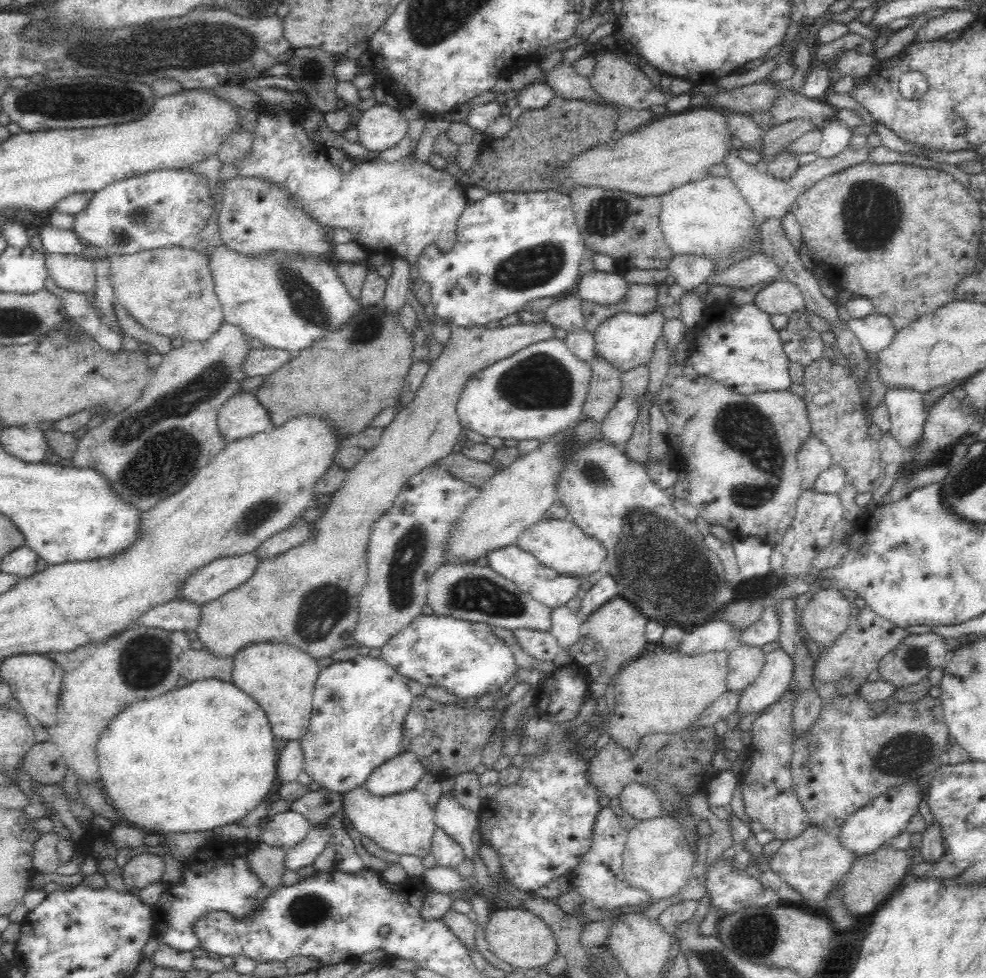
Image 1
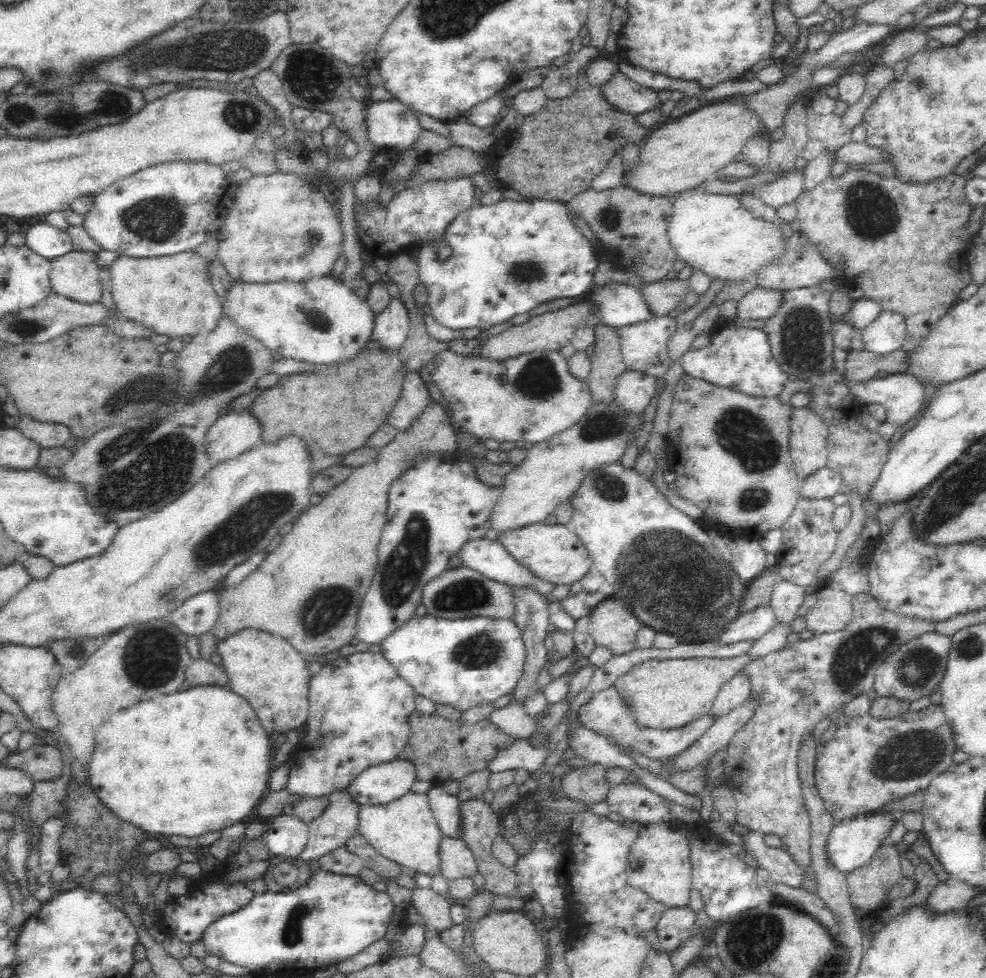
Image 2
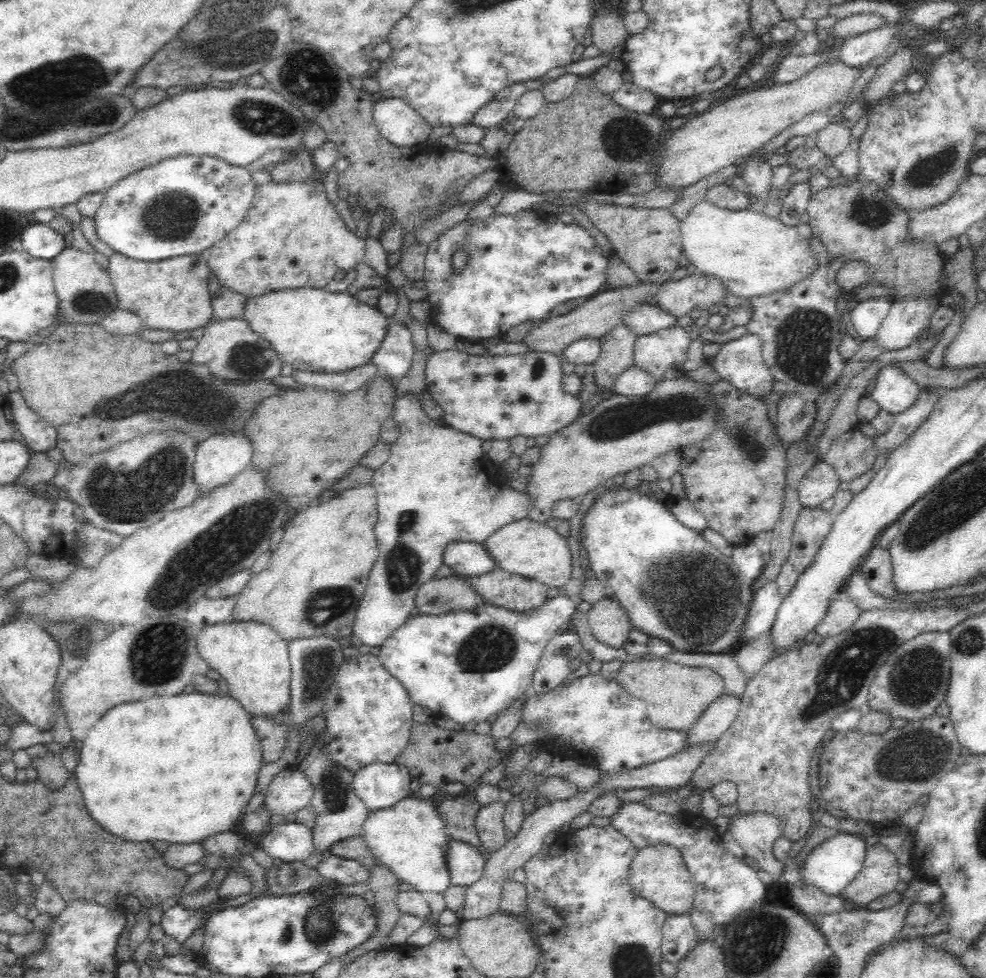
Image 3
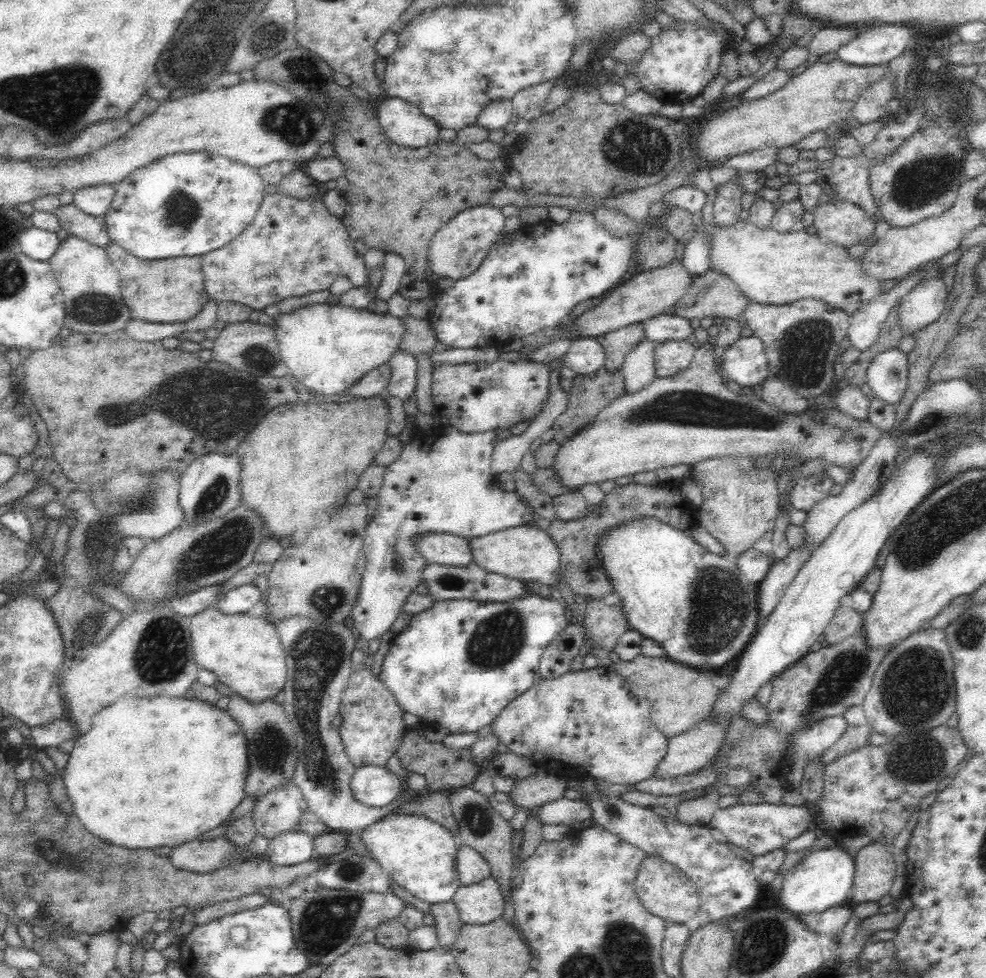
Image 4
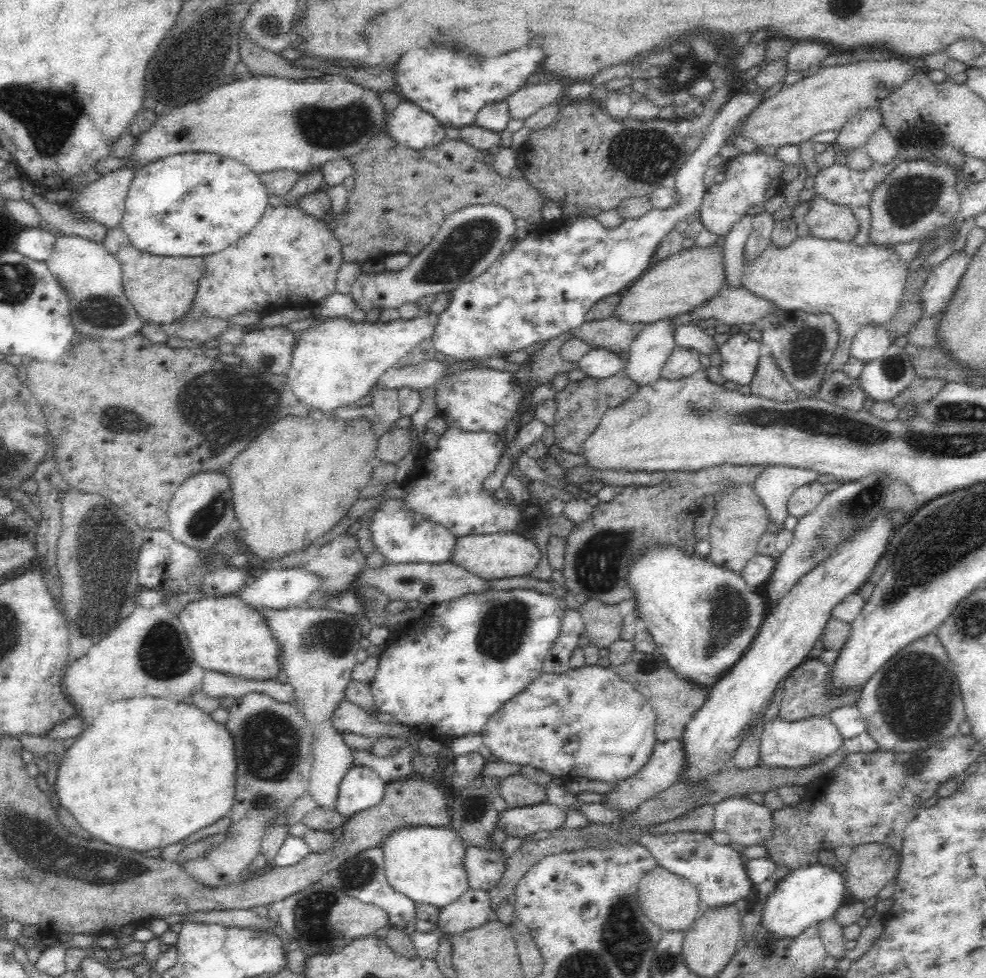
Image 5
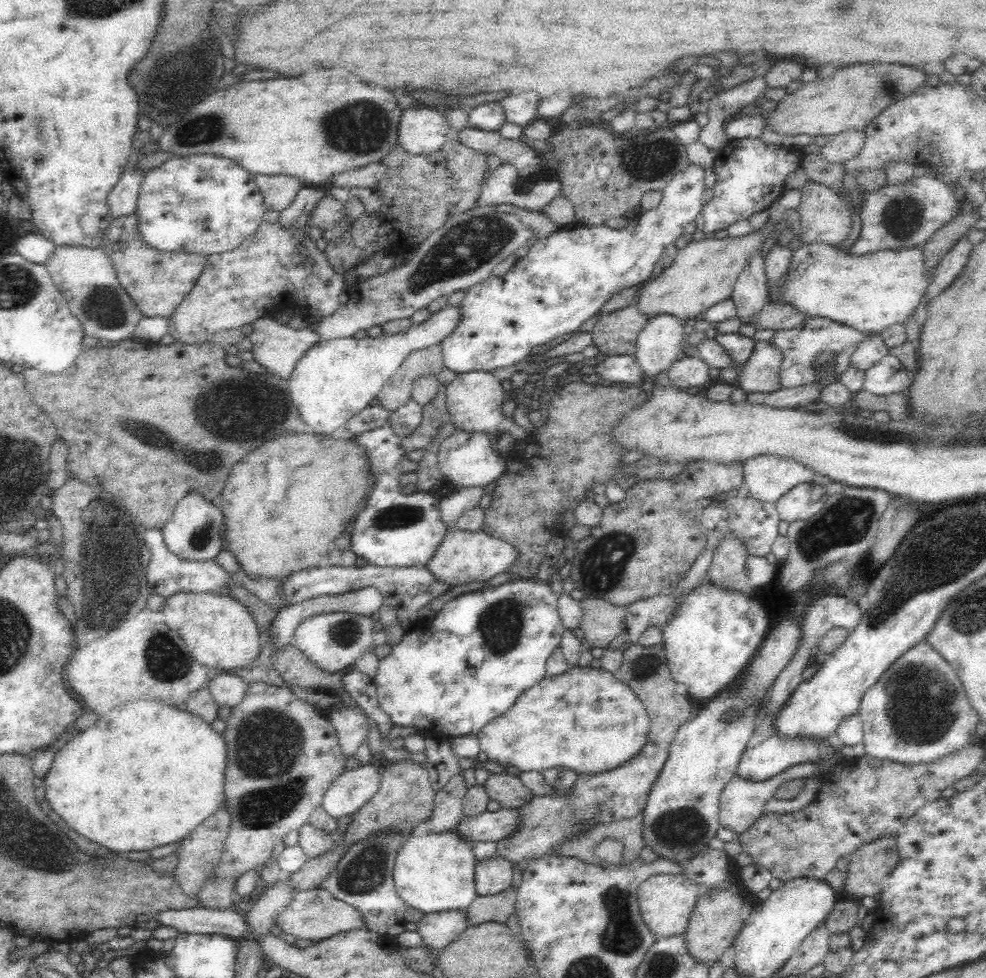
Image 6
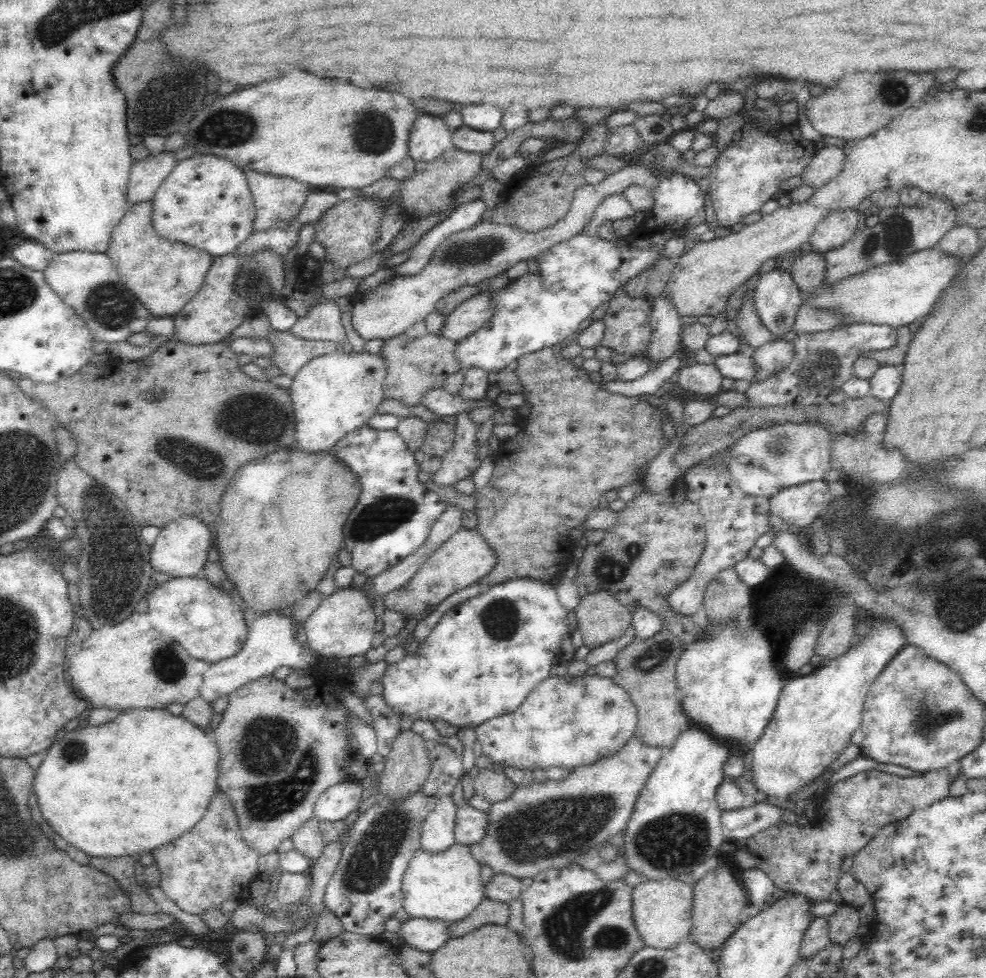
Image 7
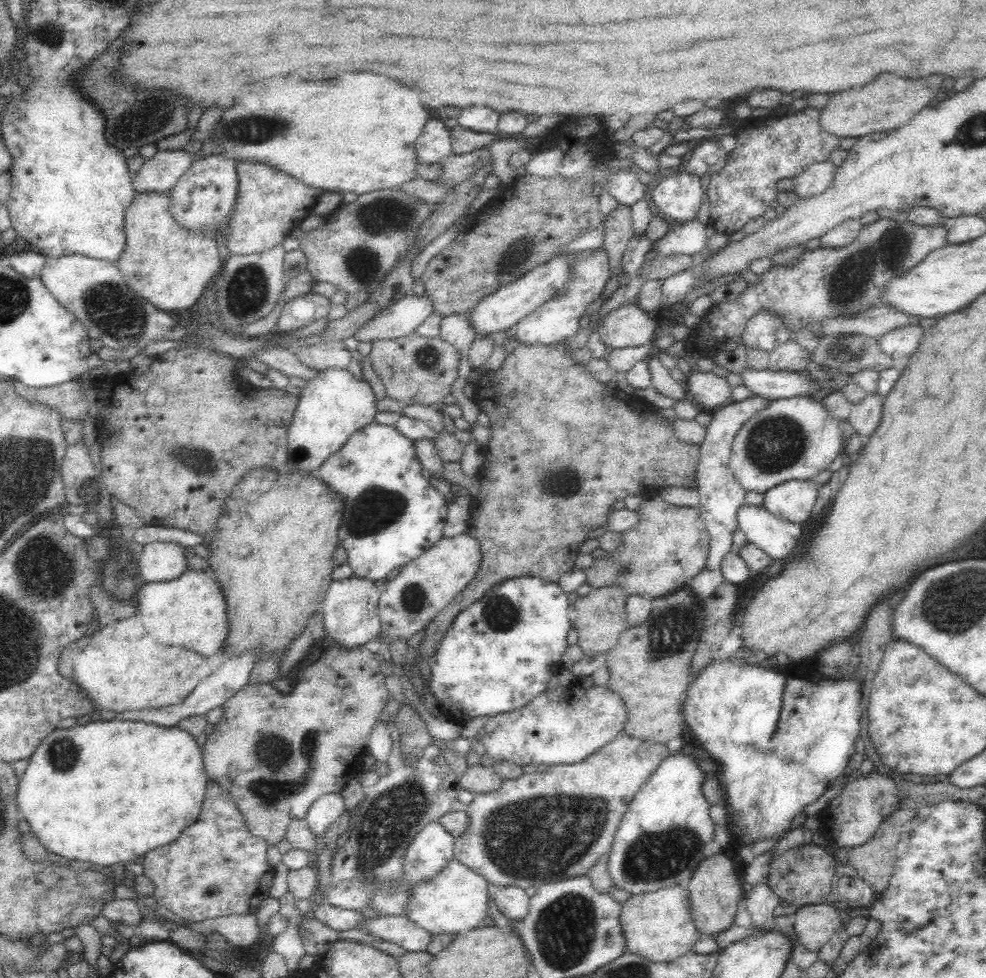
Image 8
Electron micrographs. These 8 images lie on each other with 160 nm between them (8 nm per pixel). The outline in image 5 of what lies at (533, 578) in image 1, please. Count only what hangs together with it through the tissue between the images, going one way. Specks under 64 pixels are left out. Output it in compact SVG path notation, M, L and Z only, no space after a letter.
M402 498L383 500L374 508L368 528L376 552L390 563L444 563L454 551L455 534L423 514L405 507Z

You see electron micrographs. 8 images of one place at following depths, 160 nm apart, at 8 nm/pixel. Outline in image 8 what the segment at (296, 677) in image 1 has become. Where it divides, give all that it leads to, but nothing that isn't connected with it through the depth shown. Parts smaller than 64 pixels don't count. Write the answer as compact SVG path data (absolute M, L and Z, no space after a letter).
M186 569L178 578L144 584L133 601L140 608L142 622L160 644L180 644L202 656L218 654L226 646L226 607L214 572Z

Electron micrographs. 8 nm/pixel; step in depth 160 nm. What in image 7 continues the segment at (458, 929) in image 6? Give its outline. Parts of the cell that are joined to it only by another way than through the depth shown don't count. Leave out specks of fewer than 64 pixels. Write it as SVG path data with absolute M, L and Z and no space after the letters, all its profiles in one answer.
M410 917L400 921L398 934L402 937L403 944L433 953L449 939L446 935L446 925L448 924L434 919Z

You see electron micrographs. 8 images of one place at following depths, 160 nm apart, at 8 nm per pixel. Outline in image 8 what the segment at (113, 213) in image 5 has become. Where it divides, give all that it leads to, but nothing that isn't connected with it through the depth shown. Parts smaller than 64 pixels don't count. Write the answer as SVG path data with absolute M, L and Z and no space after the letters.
M184 149L160 150L143 164L134 176L133 185L137 192L157 190L165 192L190 168L195 156Z

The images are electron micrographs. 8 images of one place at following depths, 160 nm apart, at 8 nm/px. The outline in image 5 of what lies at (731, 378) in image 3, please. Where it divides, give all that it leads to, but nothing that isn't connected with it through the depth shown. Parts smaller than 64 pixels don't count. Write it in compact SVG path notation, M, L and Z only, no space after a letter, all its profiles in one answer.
M744 332L732 334L724 344L719 347L722 355L720 370L728 382L745 385L752 380L760 358L761 342L752 340Z

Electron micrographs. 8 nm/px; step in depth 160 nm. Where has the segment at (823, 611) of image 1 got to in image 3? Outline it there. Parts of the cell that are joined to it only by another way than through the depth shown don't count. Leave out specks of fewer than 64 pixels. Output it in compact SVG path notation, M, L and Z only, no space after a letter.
M840 590L830 601L827 615L823 621L816 626L816 634L820 634L824 638L840 634L842 631L848 630L858 620L860 613L861 610L849 599L846 590Z

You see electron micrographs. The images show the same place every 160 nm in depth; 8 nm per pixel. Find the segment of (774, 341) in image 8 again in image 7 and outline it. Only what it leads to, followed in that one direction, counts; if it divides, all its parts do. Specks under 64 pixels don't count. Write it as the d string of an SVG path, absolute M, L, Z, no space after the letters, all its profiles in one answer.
M772 270L759 277L753 304L760 323L776 340L793 332L803 301L789 270Z

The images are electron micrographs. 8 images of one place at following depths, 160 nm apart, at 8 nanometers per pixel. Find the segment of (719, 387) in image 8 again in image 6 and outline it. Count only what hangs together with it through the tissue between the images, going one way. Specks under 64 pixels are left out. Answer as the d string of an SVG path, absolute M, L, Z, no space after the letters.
M694 352L681 355L667 370L677 388L694 391L710 382L709 366Z

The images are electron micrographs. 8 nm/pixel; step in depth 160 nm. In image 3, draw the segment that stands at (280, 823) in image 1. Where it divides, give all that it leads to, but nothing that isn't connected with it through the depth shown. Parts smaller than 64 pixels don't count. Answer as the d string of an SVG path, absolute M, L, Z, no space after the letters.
M278 824L259 837L260 847L282 863L307 860L316 850L312 832L299 824Z

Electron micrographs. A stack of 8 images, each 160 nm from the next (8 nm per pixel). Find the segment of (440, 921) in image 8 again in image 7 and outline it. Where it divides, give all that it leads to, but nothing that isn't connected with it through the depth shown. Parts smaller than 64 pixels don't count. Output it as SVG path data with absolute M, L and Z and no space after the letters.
M456 842L448 850L434 854L418 849L402 879L402 908L412 918L434 919L449 925L469 917L486 897L494 902L508 905L521 899L524 889L519 878L500 873L494 875L490 884L484 887L480 877L480 867L470 855L468 845Z

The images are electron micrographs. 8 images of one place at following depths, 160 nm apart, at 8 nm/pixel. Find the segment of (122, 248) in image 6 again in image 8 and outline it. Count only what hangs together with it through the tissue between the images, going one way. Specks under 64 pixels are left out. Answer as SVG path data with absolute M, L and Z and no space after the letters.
M171 189L165 192L148 190L137 192L125 214L126 246L117 267L124 276L127 286L138 296L165 312L186 310L193 306L204 290L222 270L216 240L212 232L188 230L180 226L171 213Z

